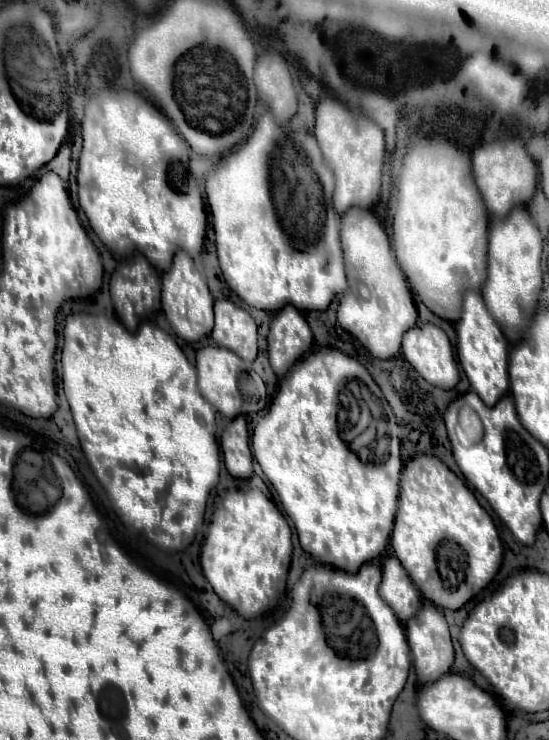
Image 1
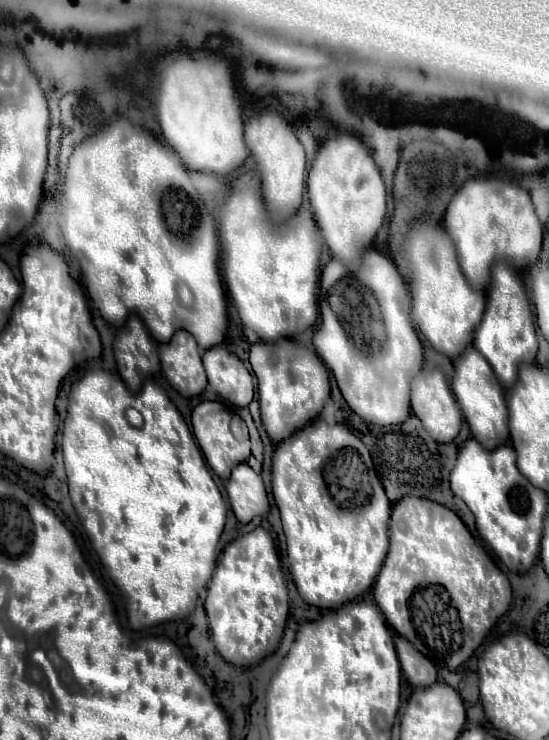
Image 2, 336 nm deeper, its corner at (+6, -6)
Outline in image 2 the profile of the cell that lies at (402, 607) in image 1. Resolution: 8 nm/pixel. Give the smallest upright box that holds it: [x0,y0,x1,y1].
[396,635,438,687]

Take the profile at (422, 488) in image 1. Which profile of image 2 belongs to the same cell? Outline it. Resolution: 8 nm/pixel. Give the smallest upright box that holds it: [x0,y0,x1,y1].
[372,497,512,671]

